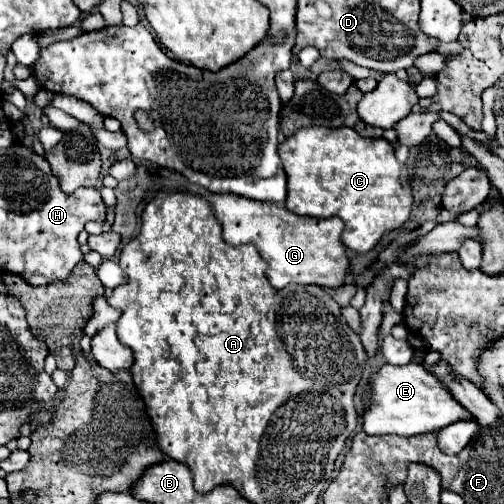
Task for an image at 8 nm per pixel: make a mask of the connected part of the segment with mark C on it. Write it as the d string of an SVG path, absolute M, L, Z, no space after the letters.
M306 127L300 129L296 135L288 137L284 143L280 143L280 159L288 177L286 209L316 219L340 217L346 225L342 233L342 243L356 253L372 251L388 231L400 229L410 217L412 211L412 189L408 185L410 181L406 179L404 165L394 157L394 147L384 137L366 139L352 127L338 129Z

